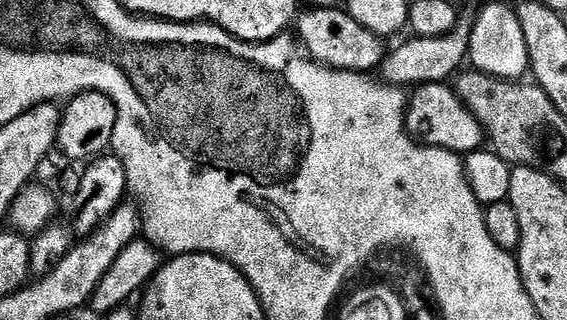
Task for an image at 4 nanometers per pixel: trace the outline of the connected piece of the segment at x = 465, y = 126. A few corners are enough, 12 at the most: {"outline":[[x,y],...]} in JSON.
{"outline":[[420,84],[405,127],[429,148],[466,154],[483,128],[454,87]]}

